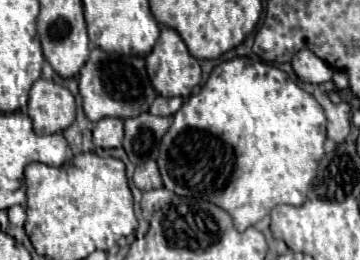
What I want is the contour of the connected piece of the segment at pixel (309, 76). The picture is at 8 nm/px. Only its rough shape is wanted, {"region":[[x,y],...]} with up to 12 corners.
{"region":[[308,49],[294,55],[292,69],[306,83],[326,83],[334,73]]}

